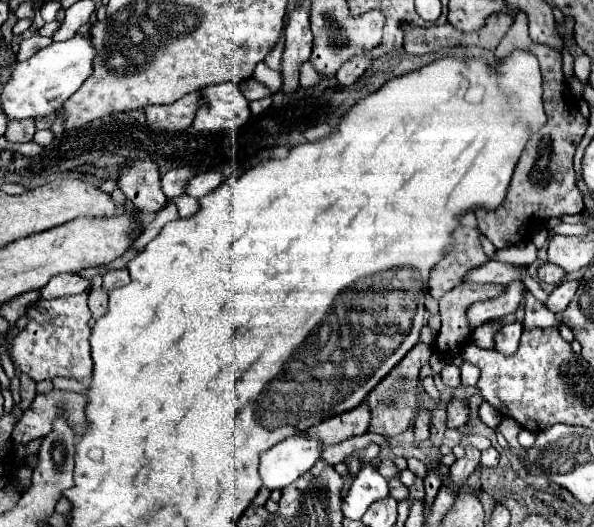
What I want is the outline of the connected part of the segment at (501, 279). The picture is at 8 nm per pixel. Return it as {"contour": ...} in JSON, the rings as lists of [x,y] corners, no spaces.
{"contour":[[[486,261],[484,265],[468,271],[466,277],[464,277],[464,283],[498,283],[498,285],[508,285],[514,279],[520,279],[516,265],[512,265],[512,263],[498,263],[498,261]]]}

